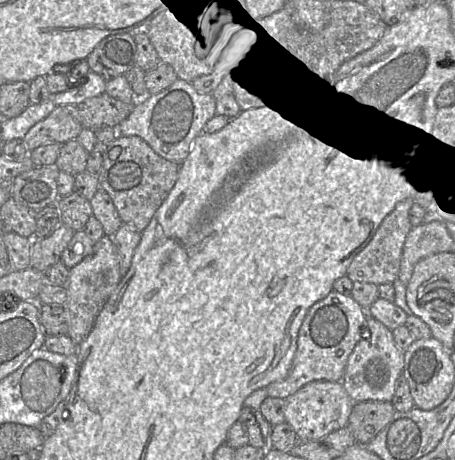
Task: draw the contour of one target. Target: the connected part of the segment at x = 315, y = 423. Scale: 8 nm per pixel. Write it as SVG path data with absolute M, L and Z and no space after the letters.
M312 381L285 399L285 421L293 428L299 441L318 440L347 426L353 404L342 382Z

